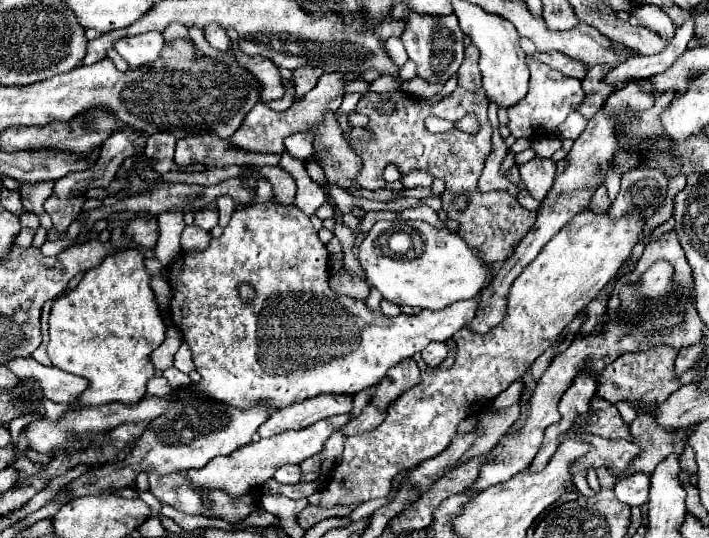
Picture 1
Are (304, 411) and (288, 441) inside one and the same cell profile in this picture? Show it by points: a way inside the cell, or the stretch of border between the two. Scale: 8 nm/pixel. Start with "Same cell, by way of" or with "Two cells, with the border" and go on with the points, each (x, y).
Two cells, with the border (261, 439), (272, 438), (289, 430), (303, 430), (303, 428), (315, 425), (315, 422), (323, 421), (325, 418), (335, 417), (336, 415), (349, 415)

